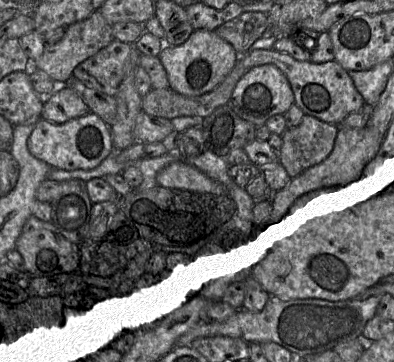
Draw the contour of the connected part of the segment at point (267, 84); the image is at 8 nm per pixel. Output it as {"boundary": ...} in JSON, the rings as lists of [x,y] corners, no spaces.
{"boundary":[[[266,64],[249,69],[238,81],[230,100],[234,111],[257,127],[266,125],[269,118],[284,115],[295,104],[295,97],[286,75],[275,65]]]}

